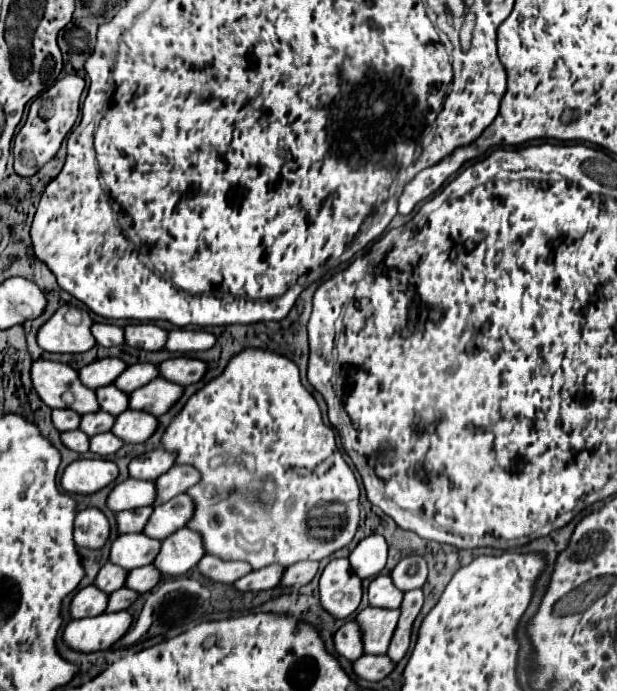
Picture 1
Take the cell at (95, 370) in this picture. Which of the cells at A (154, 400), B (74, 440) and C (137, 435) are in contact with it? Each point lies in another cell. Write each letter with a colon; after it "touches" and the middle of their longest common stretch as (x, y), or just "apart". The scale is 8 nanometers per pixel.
A: apart
B: apart
C: apart

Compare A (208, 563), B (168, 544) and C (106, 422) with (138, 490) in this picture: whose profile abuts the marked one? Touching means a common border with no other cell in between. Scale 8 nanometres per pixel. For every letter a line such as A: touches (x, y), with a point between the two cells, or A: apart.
A: apart
B: apart
C: apart

